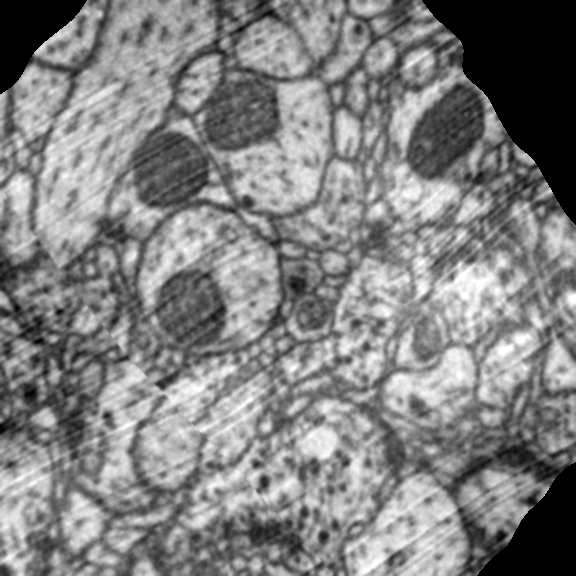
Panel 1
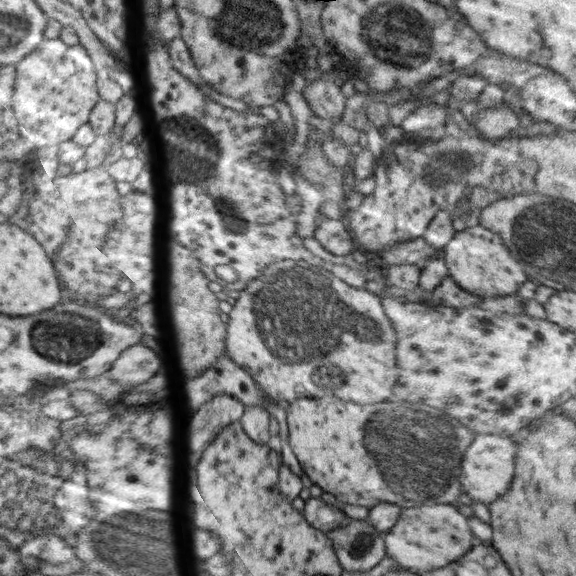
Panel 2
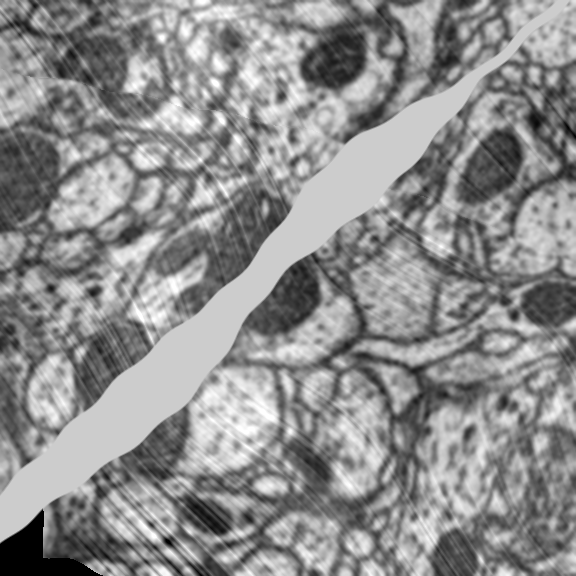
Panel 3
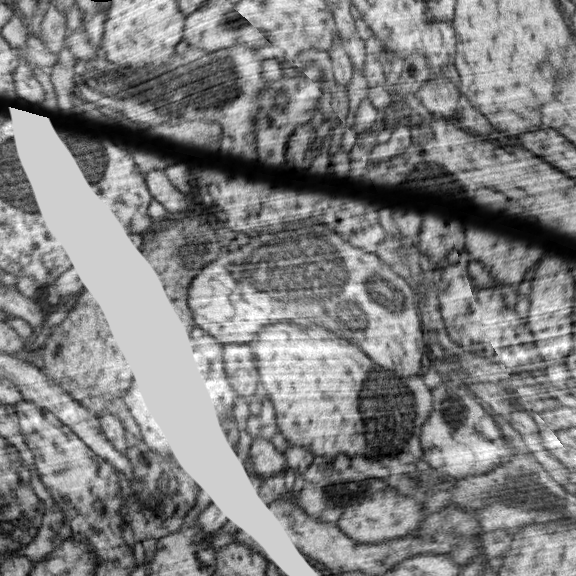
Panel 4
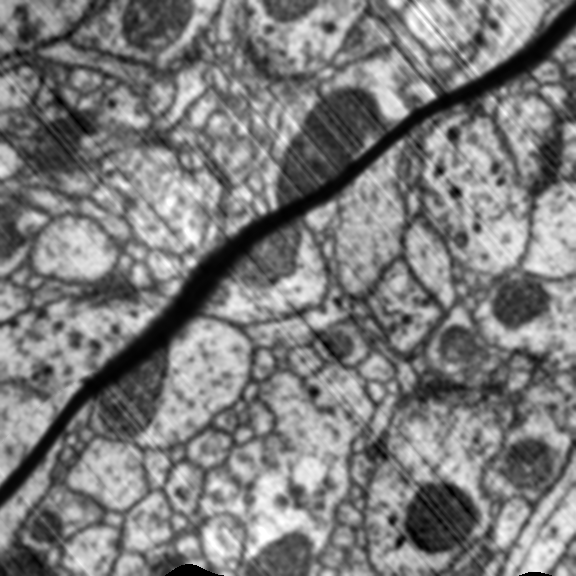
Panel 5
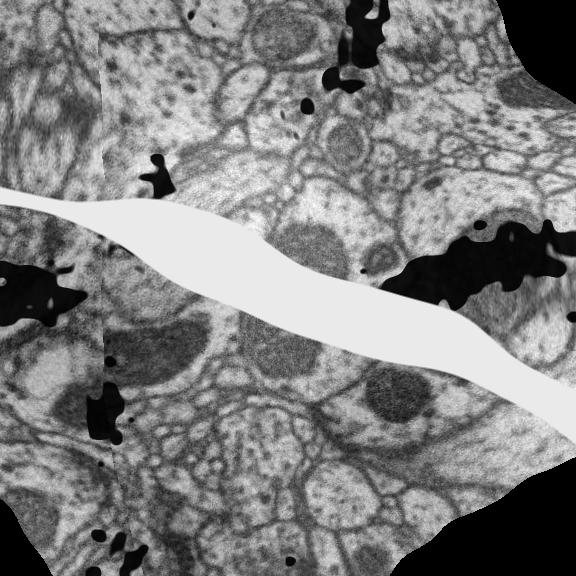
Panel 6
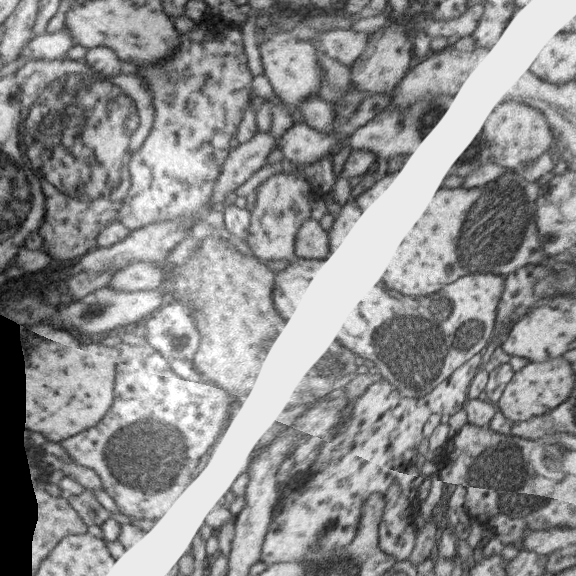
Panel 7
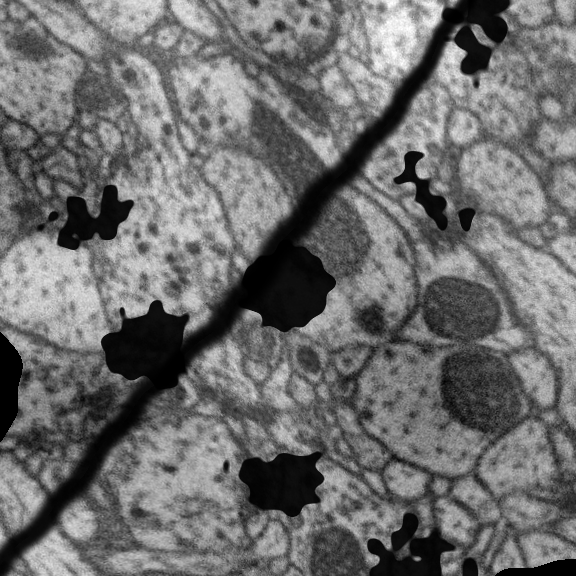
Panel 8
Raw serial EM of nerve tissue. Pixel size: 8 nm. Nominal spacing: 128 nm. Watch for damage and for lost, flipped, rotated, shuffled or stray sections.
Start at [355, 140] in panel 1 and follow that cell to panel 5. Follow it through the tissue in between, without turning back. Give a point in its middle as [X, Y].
[211, 450]

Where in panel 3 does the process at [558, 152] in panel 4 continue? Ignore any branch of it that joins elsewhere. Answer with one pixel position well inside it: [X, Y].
[13, 8]

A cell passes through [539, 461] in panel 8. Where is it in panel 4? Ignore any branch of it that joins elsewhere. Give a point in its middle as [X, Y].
[379, 517]

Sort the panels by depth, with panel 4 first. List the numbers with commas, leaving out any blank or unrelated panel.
4, 7, 3, 2, 5, 6, 8, 1

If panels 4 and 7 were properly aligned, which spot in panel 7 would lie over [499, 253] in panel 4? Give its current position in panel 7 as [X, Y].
[540, 376]

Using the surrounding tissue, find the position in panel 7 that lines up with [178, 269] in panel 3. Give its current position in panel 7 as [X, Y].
[463, 326]

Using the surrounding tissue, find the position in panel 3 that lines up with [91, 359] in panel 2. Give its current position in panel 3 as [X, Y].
[532, 329]

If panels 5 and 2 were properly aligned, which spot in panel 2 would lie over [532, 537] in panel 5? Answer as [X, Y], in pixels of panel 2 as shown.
[19, 561]

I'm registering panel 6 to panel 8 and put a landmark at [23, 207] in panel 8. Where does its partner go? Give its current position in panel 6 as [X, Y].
[43, 49]

